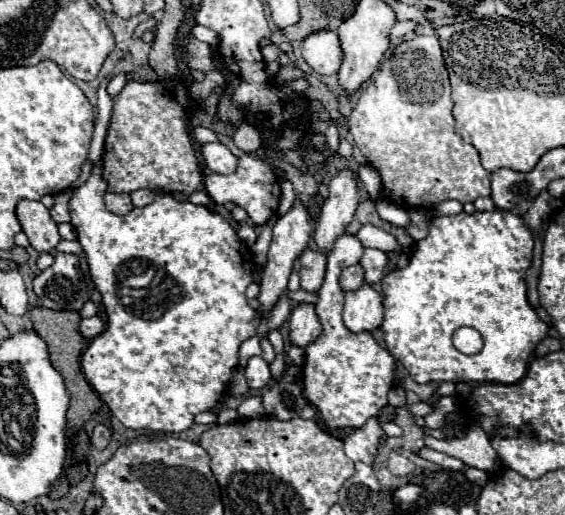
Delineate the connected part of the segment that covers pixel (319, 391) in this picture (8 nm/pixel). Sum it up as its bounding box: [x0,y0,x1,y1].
[303,232,395,430]

